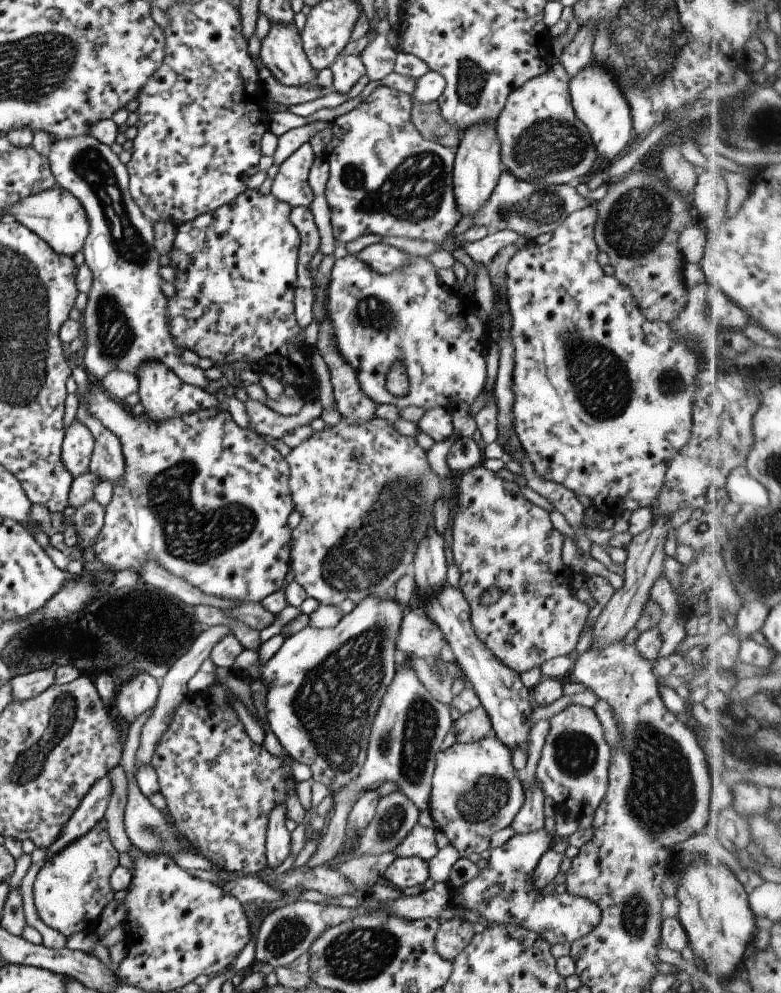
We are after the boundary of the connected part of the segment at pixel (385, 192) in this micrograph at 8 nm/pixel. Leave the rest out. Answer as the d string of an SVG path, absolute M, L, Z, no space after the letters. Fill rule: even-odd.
M378 85L356 108L335 119L337 126L324 146L322 158L329 166L324 197L336 244L346 244L363 234L401 236L439 244L454 238L451 230L461 216L453 200L454 153L452 149L425 140L415 130L411 109L412 101L407 93Z

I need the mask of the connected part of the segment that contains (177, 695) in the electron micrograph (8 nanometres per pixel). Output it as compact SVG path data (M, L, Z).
M223 624L207 627L195 638L189 650L187 650L183 656L180 656L172 665L169 665L169 670L165 672L165 675L159 681L159 692L153 711L149 714L149 718L143 722L141 731L139 732L139 746L137 746L137 750L135 750L135 770L141 768L141 766L145 766L145 764L149 764L149 760L151 760L153 754L153 748L155 748L155 744L159 742L159 736L161 736L162 732L165 732L165 728L169 726L171 716L173 716L177 704L189 693L185 685L187 684L187 680L197 672L201 661L208 657L211 648L213 648L223 636L227 636L227 634L231 634L231 632L229 632L229 628L225 628Z

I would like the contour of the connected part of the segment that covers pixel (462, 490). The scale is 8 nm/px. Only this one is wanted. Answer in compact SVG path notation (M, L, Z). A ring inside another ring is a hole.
M481 464L456 476L455 496L457 512L453 515L448 559L459 570L458 585L469 606L473 634L503 666L517 674L539 667L555 656L565 656L575 651L590 609L573 594L574 572L561 561L563 536L553 529L548 512L527 501L516 483L501 480ZM493 586L497 586L501 594L495 603L485 606L481 596Z

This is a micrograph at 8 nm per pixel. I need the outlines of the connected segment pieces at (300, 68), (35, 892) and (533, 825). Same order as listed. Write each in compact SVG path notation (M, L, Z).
M270 24L269 31L260 42L258 56L262 65L269 70L271 76L274 76L277 82L288 87L316 85L315 79L318 71L313 70L311 64L307 62L300 36L294 26Z
M101 819L83 836L67 844L57 854L53 854L49 860L44 860L44 863L40 865L35 880L32 882L32 900L39 920L65 938L78 932L85 933L85 928L89 922L97 921L103 907L109 904L113 898L108 878L113 868L118 864L117 856L119 854L113 848L107 834L107 821Z
M537 783L527 786L523 789L524 799L521 808L517 810L517 814L511 821L511 830L514 834L531 834L531 832L539 832L543 829L543 797L541 788Z

